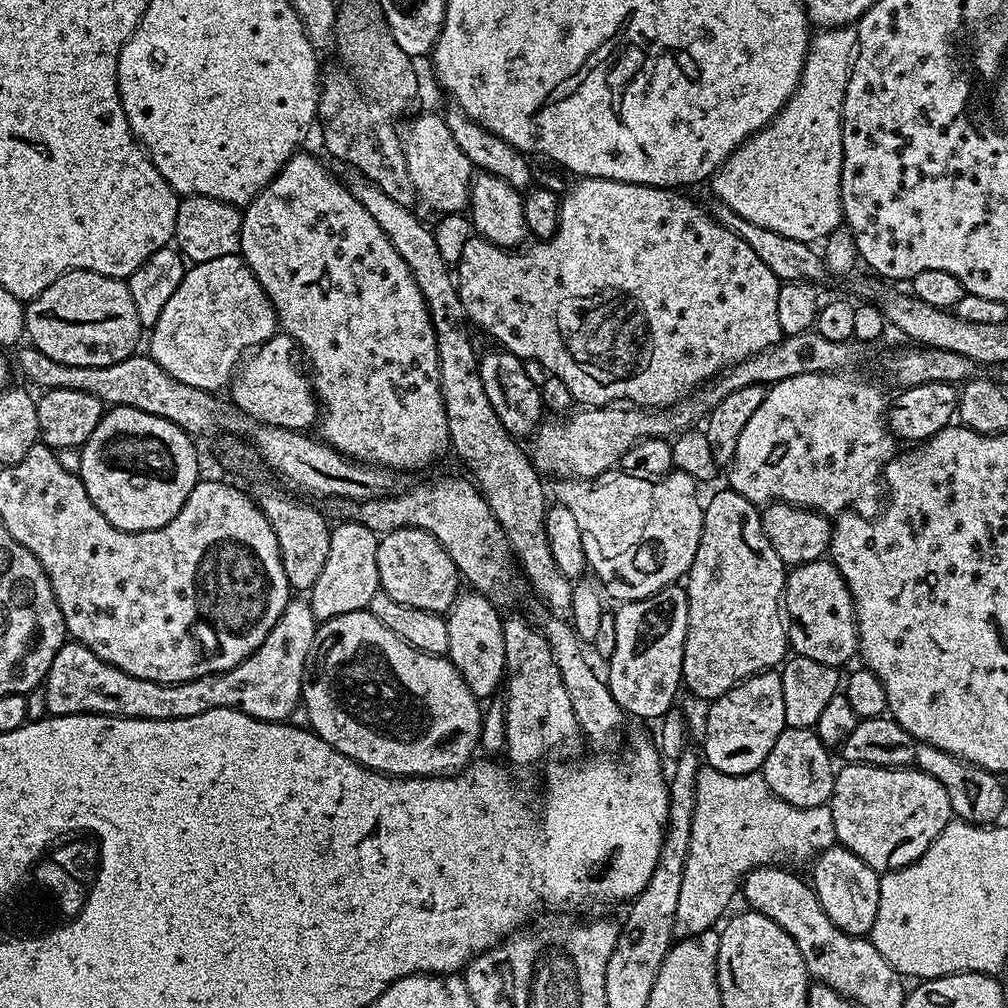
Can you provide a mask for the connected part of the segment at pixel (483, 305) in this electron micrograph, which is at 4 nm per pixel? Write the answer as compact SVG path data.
M589 176L587 178L577 179L575 183L569 187L568 191L559 197L556 230L550 239L532 242L527 246L509 250L500 248L496 244L492 244L483 238L471 238L466 242L466 246L463 247L461 260L454 268L454 279L460 294L460 301L464 307L465 317L467 317L471 323L473 320L482 331L489 332L489 334L500 343L497 345L502 346L503 351L513 352L515 356L519 356L520 359L525 362L531 362L532 359L536 359L537 362L545 368L545 373L547 373L548 376L557 376L562 382L566 382L566 390L570 390L573 401L575 401L577 405L616 406L621 402L627 402L629 405L642 408L666 408L685 399L689 394L695 393L697 389L707 384L709 380L719 376L725 368L730 368L733 364L737 364L746 358L750 358L754 354L758 354L758 350L766 350L770 345L776 344L782 339L782 333L778 326L778 290L780 289L781 281L777 280L776 275L766 267L766 262L762 262L762 258L758 258L758 254L754 254L754 250L750 250L750 246L744 239L738 234L731 232L726 226L722 226L711 214L705 211L705 209L703 212L694 201L687 200L686 197L679 196L680 194L679 191L658 188L651 184L627 184L621 180L607 180L601 176Z

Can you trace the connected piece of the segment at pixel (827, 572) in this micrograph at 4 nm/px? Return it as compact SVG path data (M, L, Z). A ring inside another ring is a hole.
M825 558L795 565L785 575L782 612L786 617L788 643L795 655L814 658L814 662L822 662L835 669L839 669L840 664L846 663L851 656L857 655L860 640L857 638L856 630L856 607L842 574L832 565L831 559Z

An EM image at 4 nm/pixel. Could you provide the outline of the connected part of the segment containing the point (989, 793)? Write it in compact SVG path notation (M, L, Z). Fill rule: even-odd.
M921 743L916 744L915 767L942 782L942 790L946 790L946 798L950 798L955 819L985 826L995 825L999 821L996 819L1004 812L1004 788L1000 785L1001 777L997 773L946 754L946 750L938 750L938 746Z

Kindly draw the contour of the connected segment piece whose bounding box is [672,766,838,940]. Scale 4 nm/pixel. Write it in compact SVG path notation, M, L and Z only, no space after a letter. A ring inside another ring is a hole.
M707 766L701 767L696 783L694 822L690 826L690 850L686 854L686 866L682 872L678 910L674 910L673 937L676 940L685 940L703 932L713 931L725 919L724 911L731 906L732 895L735 892L737 895L738 881L753 868L776 866L781 862L788 866L796 866L792 864L800 864L803 860L826 851L827 848L835 849L837 844L834 814L828 804L805 808L794 806L775 796L770 786L766 786L760 772L722 774Z

